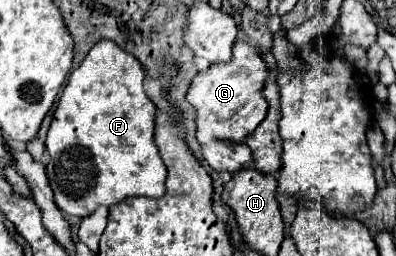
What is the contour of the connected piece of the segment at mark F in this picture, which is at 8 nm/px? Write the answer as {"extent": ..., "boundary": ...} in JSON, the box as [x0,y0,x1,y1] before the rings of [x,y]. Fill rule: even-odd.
{"extent":[46,39,166,217],"boundary":[[[110,39],[96,41],[80,67],[72,71],[58,101],[46,139],[46,149],[50,155],[46,169],[54,191],[54,201],[66,215],[86,217],[98,205],[110,207],[124,197],[160,197],[164,193],[166,165],[162,163],[162,157],[154,143],[156,105],[144,93],[142,79],[144,71],[140,61],[136,61],[134,55],[120,49]]]}

